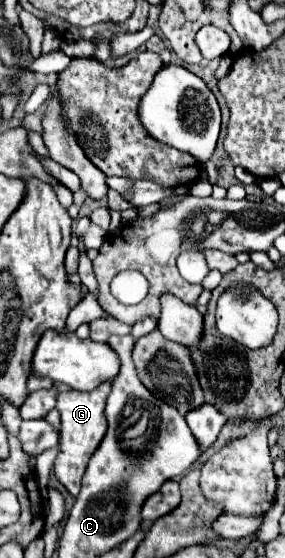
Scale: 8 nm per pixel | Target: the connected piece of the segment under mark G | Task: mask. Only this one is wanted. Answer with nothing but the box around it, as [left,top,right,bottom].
[55,382,111,498]

